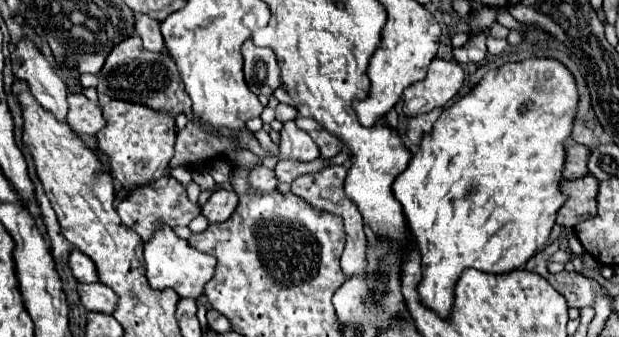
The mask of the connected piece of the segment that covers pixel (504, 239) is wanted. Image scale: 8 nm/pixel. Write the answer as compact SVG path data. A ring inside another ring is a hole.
M531 57L531 59L523 59L519 63L515 63L515 61L505 63L505 65L497 67L497 69L487 71L485 77L465 97L461 97L453 107L449 107L449 109L445 109L441 113L441 117L433 125L433 131L423 137L419 153L413 155L409 167L395 179L393 195L401 203L403 213L407 217L407 223L409 223L409 231L411 231L415 243L421 249L423 279L419 283L419 295L421 295L421 301L429 309L437 311L441 317L449 315L449 309L451 309L451 303L453 303L453 287L455 287L455 283L457 283L457 279L459 279L463 269L475 267L475 269L487 271L487 273L505 273L505 271L519 269L539 249L543 249L543 243L549 239L551 227L555 225L557 211L567 201L567 195L559 189L559 185L563 181L563 167L565 167L565 157L567 157L565 141L571 137L571 129L573 129L577 109L579 109L579 91L577 91L577 83L575 83L573 73L557 59Z

